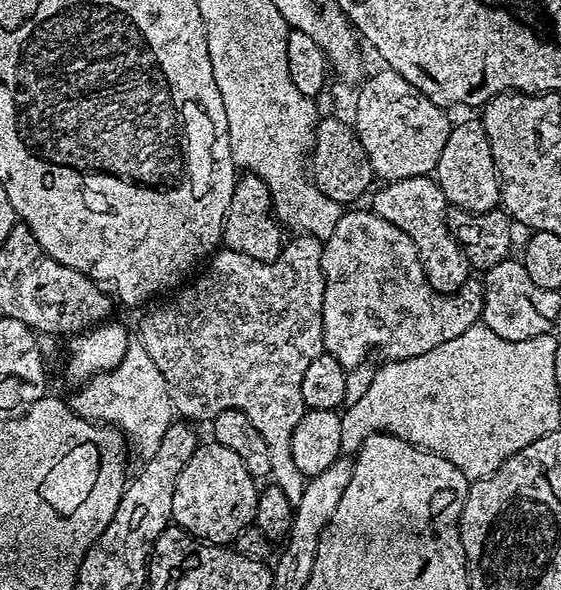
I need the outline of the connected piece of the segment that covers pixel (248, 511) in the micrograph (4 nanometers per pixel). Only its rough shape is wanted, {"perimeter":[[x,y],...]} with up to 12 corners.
{"perimeter":[[197,444],[172,520],[228,545],[256,520],[258,481],[230,447]]}

